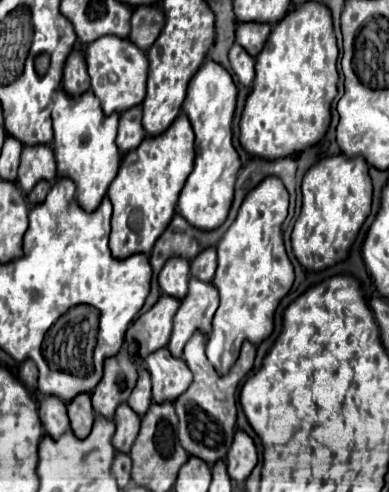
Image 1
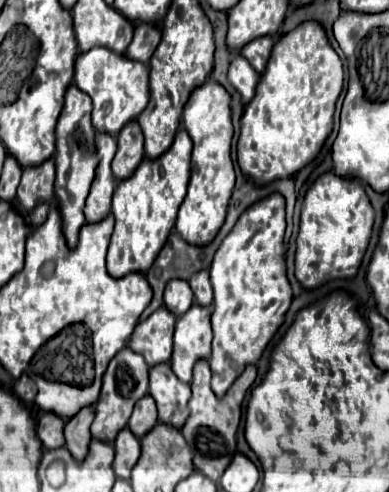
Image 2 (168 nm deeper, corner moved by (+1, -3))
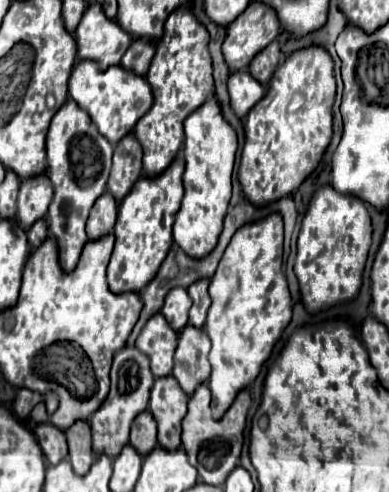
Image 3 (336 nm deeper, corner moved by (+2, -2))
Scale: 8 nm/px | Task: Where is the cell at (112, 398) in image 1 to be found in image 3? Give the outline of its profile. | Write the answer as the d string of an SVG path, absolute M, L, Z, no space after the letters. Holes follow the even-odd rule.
M126 346L114 356L112 372L110 372L110 392L102 406L92 414L90 418L90 428L92 428L92 448L94 454L106 454L110 458L116 458L122 450L124 444L128 444L128 434L130 434L130 424L136 414L148 408L148 398L150 398L150 388L154 384L154 376L148 366L148 356L142 354L140 350Z

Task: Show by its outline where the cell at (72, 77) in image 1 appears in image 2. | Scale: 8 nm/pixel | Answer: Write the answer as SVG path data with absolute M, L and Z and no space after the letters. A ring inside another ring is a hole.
M71 85L67 89L65 105L63 105L63 111L61 111L57 127L55 127L55 155L53 155L53 161L57 167L55 199L59 203L59 213L63 219L63 235L71 249L75 249L75 245L79 241L79 229L85 225L83 207L85 207L85 199L89 195L91 183L95 179L95 169L99 165L97 143L95 143L97 131L91 125L91 109L93 109L91 97L83 95L83 91L79 91L75 85Z

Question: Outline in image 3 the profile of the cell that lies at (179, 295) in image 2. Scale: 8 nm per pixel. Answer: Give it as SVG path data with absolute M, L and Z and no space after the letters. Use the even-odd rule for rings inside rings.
M174 288L166 296L166 302L160 312L168 320L168 324L178 332L188 324L190 306L192 306L192 302L190 302L190 296L186 294L186 288Z

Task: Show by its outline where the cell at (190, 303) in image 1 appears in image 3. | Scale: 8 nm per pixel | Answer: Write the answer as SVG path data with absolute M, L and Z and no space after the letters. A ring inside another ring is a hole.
M188 324L186 330L180 330L172 376L178 380L186 394L192 394L200 382L208 380L210 376L208 350L210 338L202 328L194 328Z

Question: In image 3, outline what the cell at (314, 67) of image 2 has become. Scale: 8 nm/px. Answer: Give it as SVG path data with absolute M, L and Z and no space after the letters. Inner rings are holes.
M322 46L292 52L274 70L264 98L244 120L246 142L238 178L244 196L256 206L292 194L318 166L332 140L332 104L336 94L334 60Z

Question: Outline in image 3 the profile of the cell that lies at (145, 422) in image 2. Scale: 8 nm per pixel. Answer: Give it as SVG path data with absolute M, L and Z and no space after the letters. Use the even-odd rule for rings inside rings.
M144 410L142 414L138 414L132 422L132 430L130 430L130 444L138 450L138 454L146 456L158 442L156 442L156 422L154 416Z

